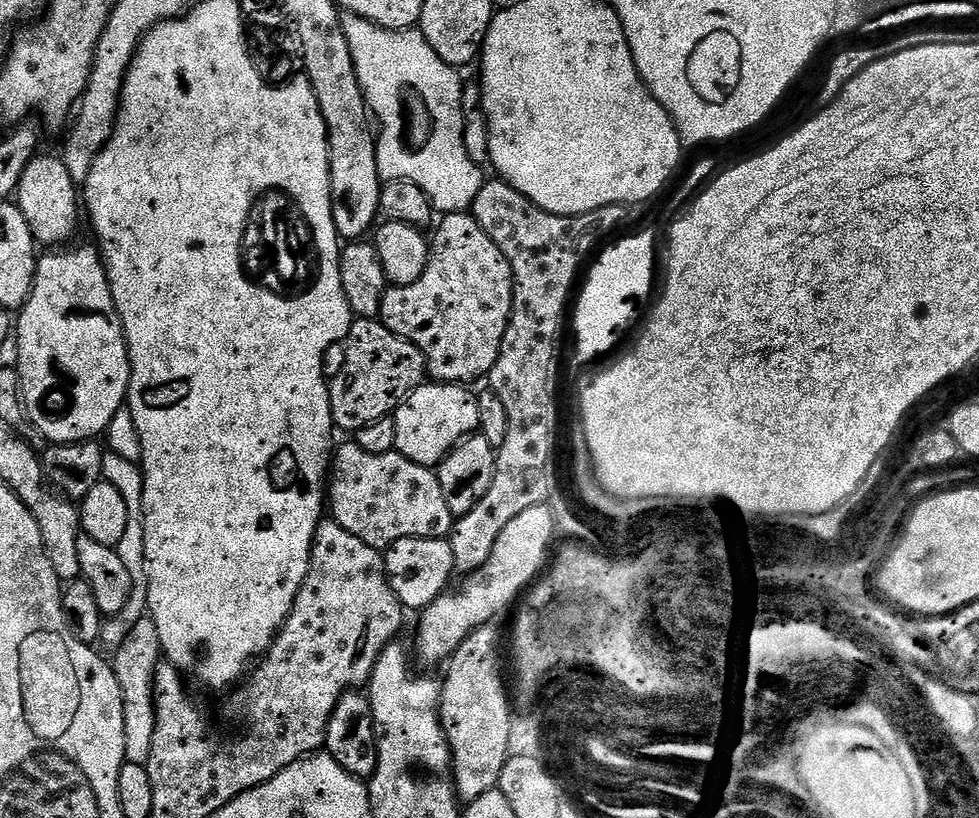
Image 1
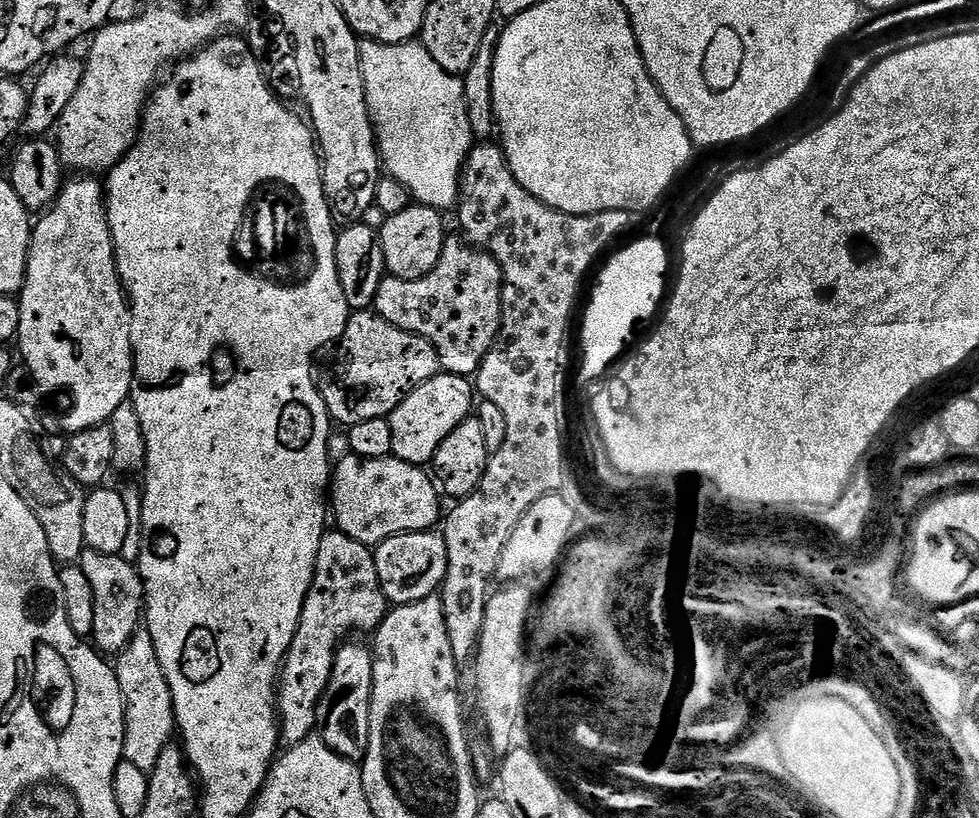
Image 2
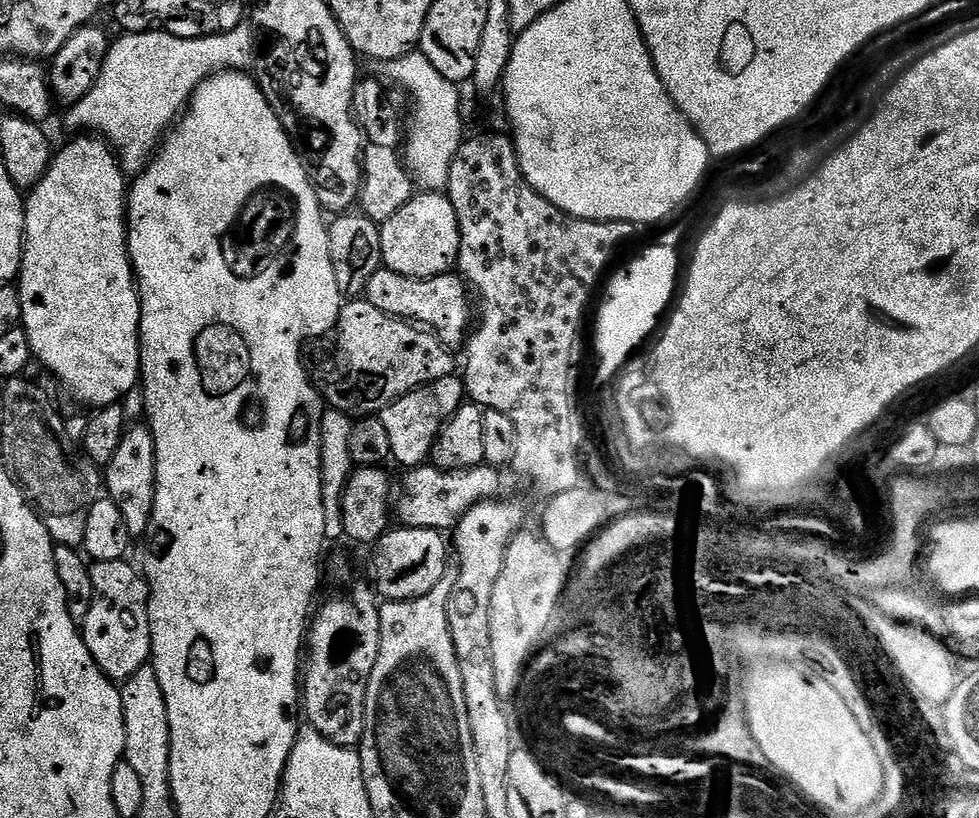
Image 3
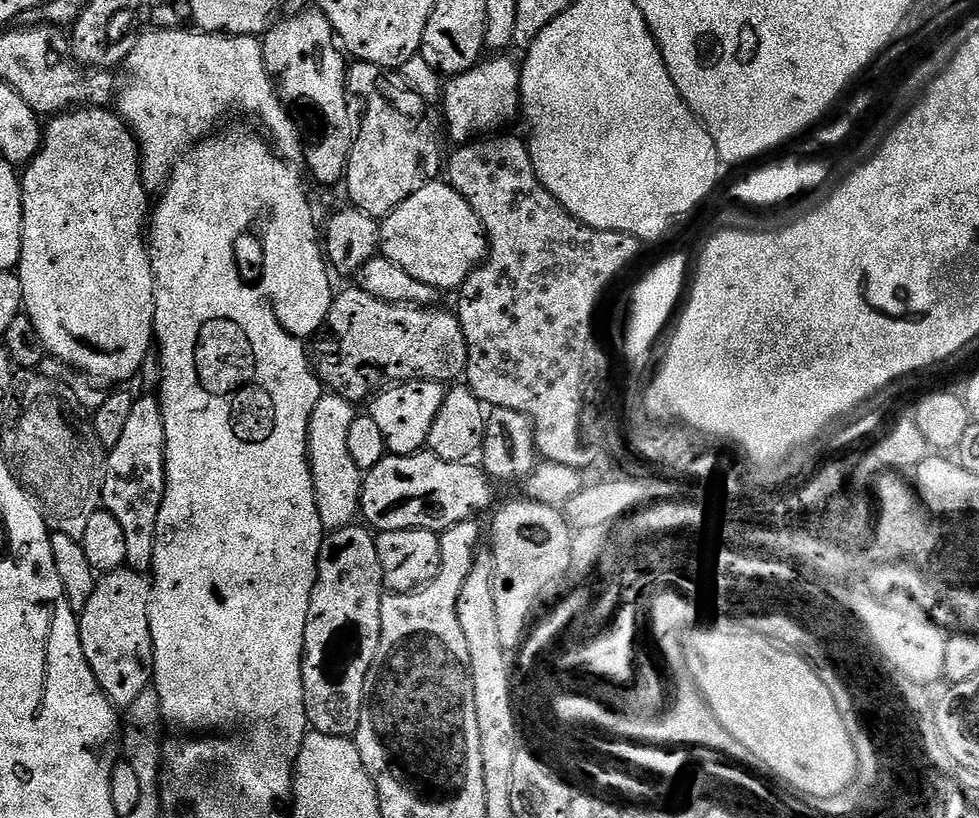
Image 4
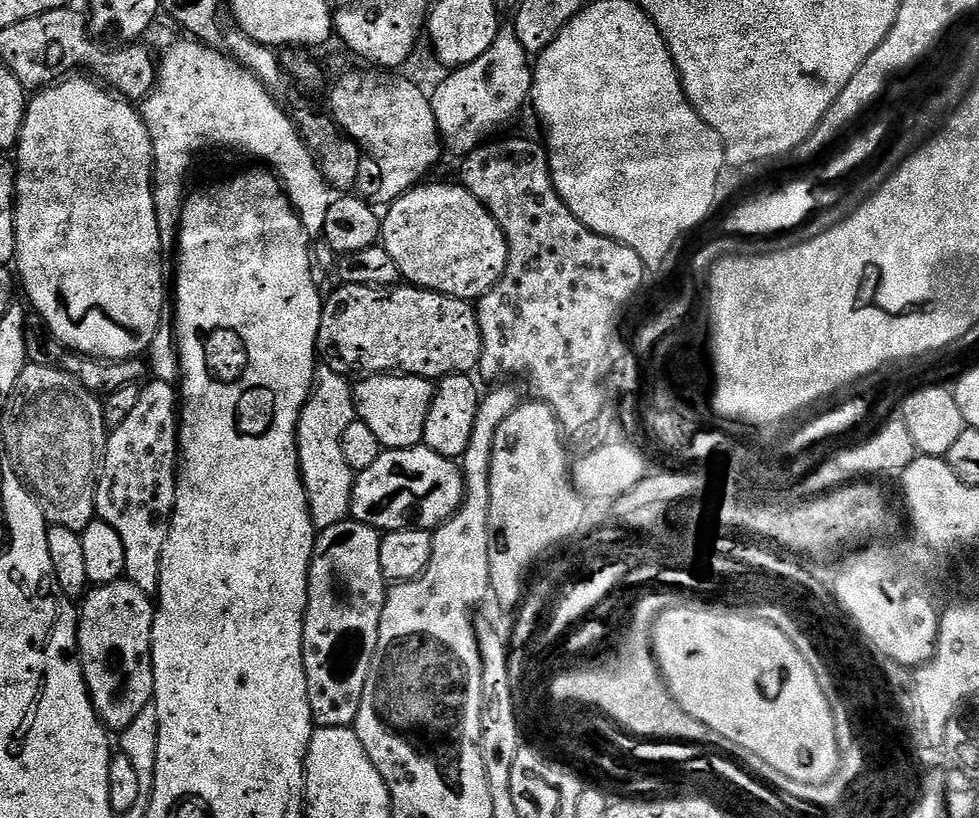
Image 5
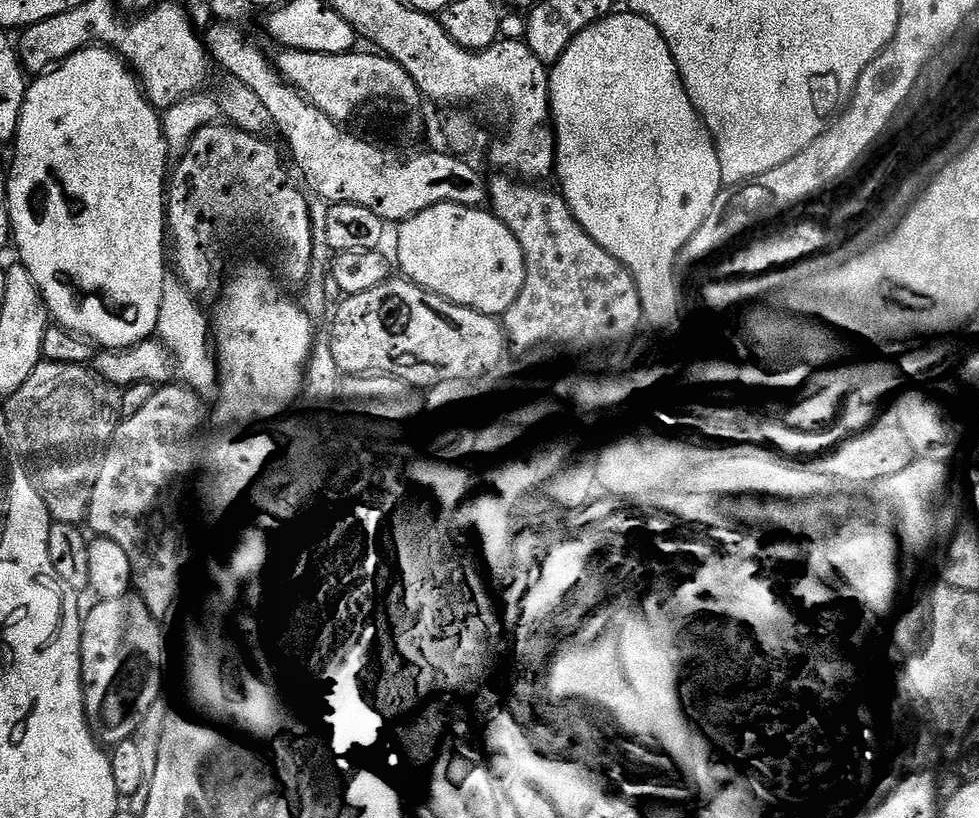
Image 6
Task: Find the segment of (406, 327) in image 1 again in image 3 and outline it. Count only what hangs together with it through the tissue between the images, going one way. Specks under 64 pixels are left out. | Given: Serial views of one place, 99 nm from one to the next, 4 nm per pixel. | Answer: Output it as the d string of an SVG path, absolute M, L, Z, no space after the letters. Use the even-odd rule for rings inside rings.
M382 266L374 278L370 278L366 299L386 314L431 330L447 348L453 350L463 349L474 324L473 297L467 283L456 274L435 276L429 280L411 280Z

